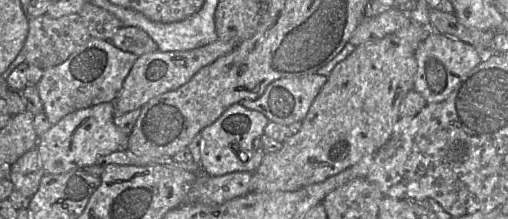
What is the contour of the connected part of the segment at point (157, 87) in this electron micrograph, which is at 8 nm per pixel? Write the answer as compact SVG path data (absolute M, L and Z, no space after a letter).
M218 39L213 43L188 51L161 52L157 50L138 56L125 78L120 94L114 101L115 114L140 110L151 99L178 89L191 80L200 69L229 54L237 45L238 43L234 41Z

